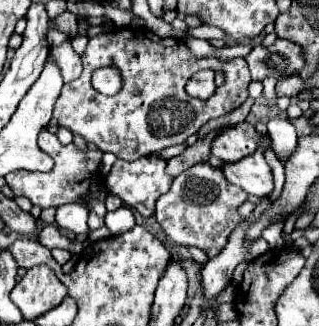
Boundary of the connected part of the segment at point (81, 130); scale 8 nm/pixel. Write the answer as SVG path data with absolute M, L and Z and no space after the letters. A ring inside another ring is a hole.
M123 28L111 34L101 32L95 38L89 38L81 60L83 74L63 86L61 96L55 102L53 118L59 122L59 126L71 130L73 134L79 134L85 142L93 142L95 146L99 146L99 150L111 152L127 162L163 150L167 146L183 144L189 136L197 134L197 130L205 122L231 112L249 96L247 86L251 82L251 76L245 58L233 58L229 62L221 62L217 58L201 58L199 62L187 50L181 38L161 38L143 28ZM107 66L117 68L123 78L123 88L113 98L99 94L91 84L93 72ZM205 68L223 70L225 84L219 86L209 100L191 98L185 92L185 84L195 72Z

